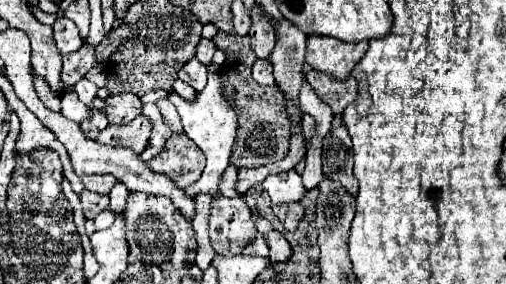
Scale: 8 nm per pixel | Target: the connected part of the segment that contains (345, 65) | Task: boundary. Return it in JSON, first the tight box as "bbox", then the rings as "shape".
{"bbox":[306,37,368,81],"shape":[[[308,37],[308,51],[306,51],[306,65],[310,69],[328,73],[338,81],[348,79],[352,67],[362,59],[368,49],[368,41],[360,43],[342,43],[330,37]]]}

